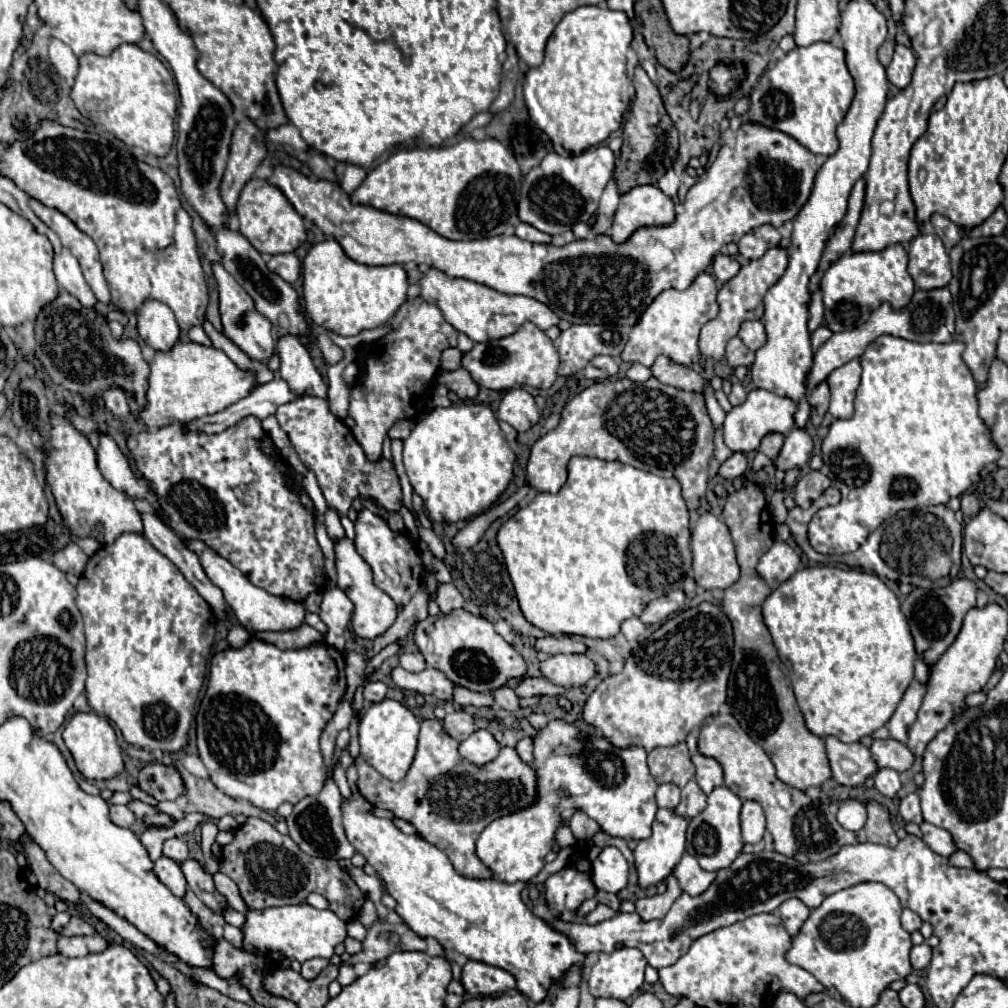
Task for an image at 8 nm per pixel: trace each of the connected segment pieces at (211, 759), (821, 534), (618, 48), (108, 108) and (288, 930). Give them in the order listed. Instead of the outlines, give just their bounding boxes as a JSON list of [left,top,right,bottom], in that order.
[[196,639,346,813],[808,335,998,555],[523,3,632,153],[72,43,178,157],[244,903,346,963]]

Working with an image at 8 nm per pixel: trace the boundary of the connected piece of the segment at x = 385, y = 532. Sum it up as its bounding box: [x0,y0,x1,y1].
[354,509,422,607]

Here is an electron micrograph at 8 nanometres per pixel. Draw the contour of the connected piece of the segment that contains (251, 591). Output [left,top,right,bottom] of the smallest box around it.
[184,541,306,633]

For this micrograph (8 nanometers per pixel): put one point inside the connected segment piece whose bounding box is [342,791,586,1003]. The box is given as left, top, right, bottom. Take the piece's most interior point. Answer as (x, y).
(485, 919)

